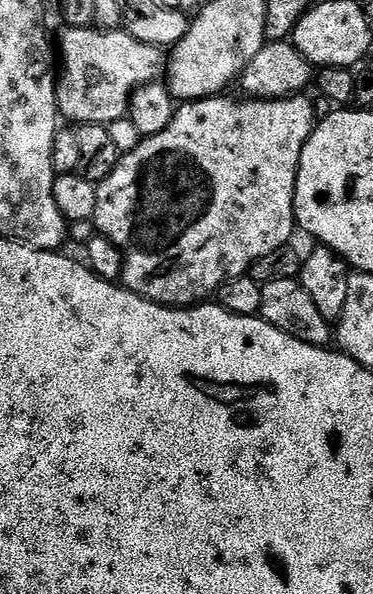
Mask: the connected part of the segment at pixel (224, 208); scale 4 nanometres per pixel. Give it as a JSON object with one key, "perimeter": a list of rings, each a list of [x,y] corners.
{"perimeter":[[[305,94],[284,96],[281,100],[259,100],[256,98],[240,98],[228,100],[228,95],[207,96],[203,100],[190,100],[182,103],[171,118],[171,126],[160,134],[146,136],[141,139],[135,150],[124,153],[121,160],[111,170],[109,177],[97,185],[97,205],[92,221],[97,231],[106,236],[123,254],[125,265],[121,280],[124,287],[142,296],[150,304],[164,304],[167,308],[188,308],[208,301],[231,278],[246,275],[249,268],[259,258],[267,258],[267,254],[275,254],[275,250],[286,247],[297,228],[295,214],[295,186],[297,171],[303,154],[303,146],[307,138],[311,138],[319,117],[313,110],[313,100]]]}

